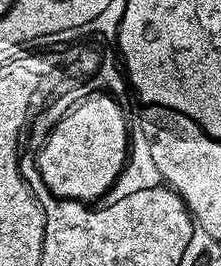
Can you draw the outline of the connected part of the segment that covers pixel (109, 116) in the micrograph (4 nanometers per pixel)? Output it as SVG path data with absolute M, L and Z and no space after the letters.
M98 93L81 100L53 127L41 145L43 147L37 157L37 167L39 177L48 185L48 189L54 198L63 201L91 203L100 199L113 187L128 159L127 117L130 113L128 104L120 104L108 93Z

